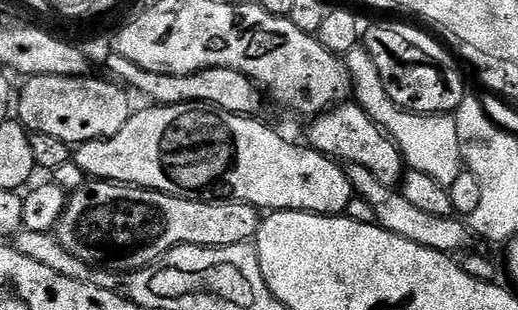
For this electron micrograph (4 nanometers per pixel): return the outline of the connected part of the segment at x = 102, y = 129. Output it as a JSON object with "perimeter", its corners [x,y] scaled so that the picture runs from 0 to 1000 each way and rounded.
{"perimeter":[[[52,248],[44,261],[50,268],[44,271],[42,294],[37,303],[33,294],[31,303],[33,390],[64,429],[108,439],[108,452],[124,452],[137,465],[212,445],[224,426],[232,426],[232,413],[239,413],[239,400],[251,384],[255,365],[251,316],[234,274],[181,248]]]}

